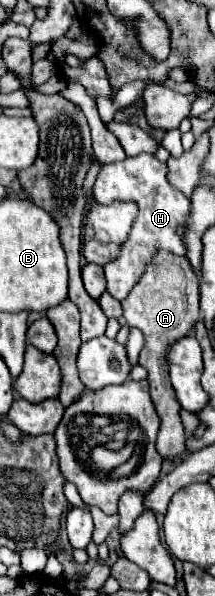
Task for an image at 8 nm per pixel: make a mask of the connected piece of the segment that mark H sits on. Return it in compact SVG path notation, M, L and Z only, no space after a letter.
M141 153L127 157L117 163L101 163L97 183L93 187L93 197L97 203L111 203L115 199L135 201L139 205L139 215L131 227L129 239L121 249L121 255L105 265L107 291L115 299L125 299L133 285L141 279L147 263L151 263L157 249L169 249L175 255L185 255L185 241L181 241L181 225L185 225L185 213L189 213L189 199L173 189L167 181L167 165L157 161L155 155Z

